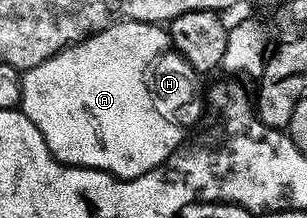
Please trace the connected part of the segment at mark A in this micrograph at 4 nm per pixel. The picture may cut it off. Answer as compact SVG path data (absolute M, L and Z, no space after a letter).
M124 20L121 24L115 24L106 30L87 36L79 44L71 44L68 48L51 56L46 62L27 69L23 73L22 98L18 107L26 114L26 118L30 118L30 122L34 122L34 126L38 126L46 146L57 160L61 160L63 164L72 164L76 168L97 168L103 172L109 172L111 176L129 180L154 170L159 164L166 162L166 158L170 158L170 154L176 151L181 144L185 143L186 137L181 132L176 132L176 128L172 128L172 124L164 124L164 120L160 120L160 116L156 116L156 112L152 112L152 106L148 105L148 96L144 96L144 88L140 88L140 72L144 72L144 64L148 64L148 56L156 56L156 52L160 51L160 40L170 40L167 31L161 25Z

